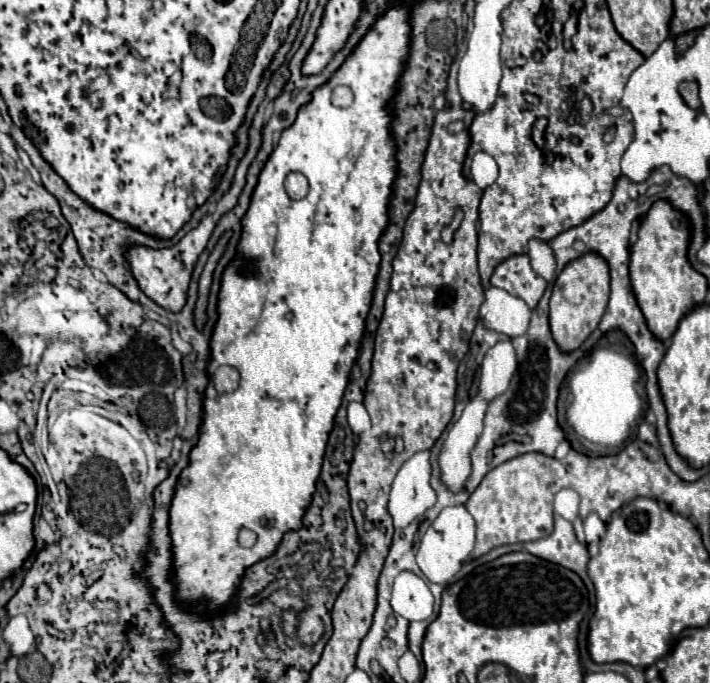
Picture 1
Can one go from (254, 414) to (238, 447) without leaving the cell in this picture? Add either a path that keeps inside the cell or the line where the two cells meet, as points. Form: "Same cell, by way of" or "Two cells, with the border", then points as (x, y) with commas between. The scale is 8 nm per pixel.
Same cell, by way of (234, 428)

